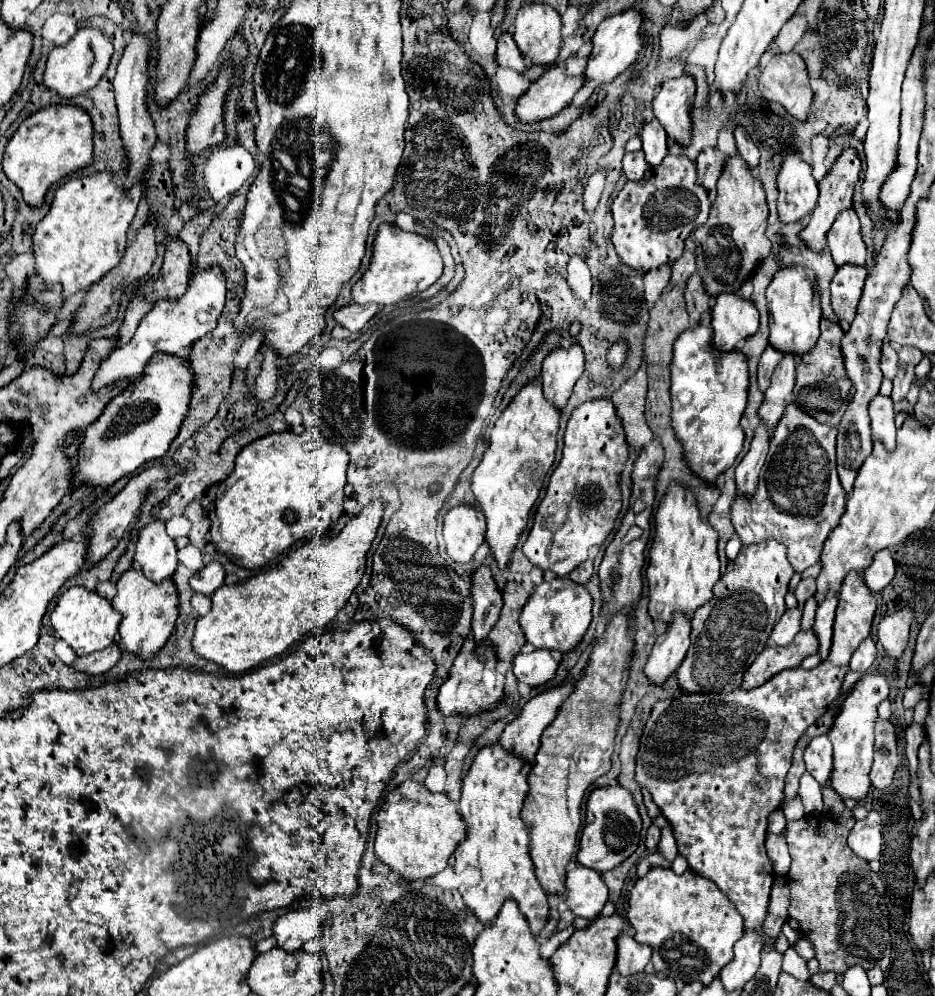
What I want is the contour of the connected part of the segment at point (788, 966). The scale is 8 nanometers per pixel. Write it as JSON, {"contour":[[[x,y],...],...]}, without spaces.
{"contour":[[[790,945],[788,951],[784,953],[782,969],[788,971],[796,979],[810,979],[810,973],[808,973],[808,967],[806,967],[806,959],[794,949],[794,945]]]}

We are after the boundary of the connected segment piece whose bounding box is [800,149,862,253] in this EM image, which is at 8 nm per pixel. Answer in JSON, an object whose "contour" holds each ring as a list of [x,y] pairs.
{"contour":[[[844,149],[842,155],[836,159],[836,163],[832,165],[830,173],[818,183],[820,189],[820,197],[818,197],[818,205],[816,211],[812,211],[812,219],[810,223],[800,231],[800,239],[806,243],[808,249],[812,249],[814,253],[822,253],[824,245],[826,245],[826,231],[832,227],[834,219],[840,215],[840,211],[846,211],[852,207],[852,193],[854,193],[854,185],[858,181],[862,163],[856,155],[854,149]]]}

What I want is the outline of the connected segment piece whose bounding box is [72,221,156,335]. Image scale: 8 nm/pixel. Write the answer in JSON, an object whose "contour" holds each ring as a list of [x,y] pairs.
{"contour":[[[146,221],[146,223],[138,229],[134,241],[128,245],[128,249],[126,249],[124,257],[120,259],[120,263],[118,263],[112,271],[108,271],[98,283],[94,283],[94,285],[88,289],[88,293],[86,293],[86,297],[84,297],[84,303],[80,305],[80,309],[78,309],[76,315],[74,315],[74,329],[72,329],[72,333],[80,335],[80,333],[84,333],[90,325],[100,327],[100,325],[110,323],[110,321],[116,317],[116,313],[118,313],[118,301],[120,301],[120,297],[122,297],[124,287],[130,285],[130,283],[134,283],[134,281],[138,281],[140,277],[144,277],[144,275],[150,271],[150,267],[152,267],[152,263],[154,263],[154,259],[156,259],[156,243],[154,243],[154,227],[156,227],[156,225],[154,225],[154,223],[156,223],[156,221]]]}

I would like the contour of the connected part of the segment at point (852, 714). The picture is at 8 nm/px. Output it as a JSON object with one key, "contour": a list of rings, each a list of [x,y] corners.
{"contour":[[[870,673],[864,675],[848,693],[842,703],[840,713],[834,719],[834,725],[828,731],[828,737],[834,745],[834,771],[830,775],[832,789],[842,799],[864,799],[870,789],[870,767],[874,757],[874,725],[878,719],[876,705],[890,695],[890,685],[886,673]]]}

